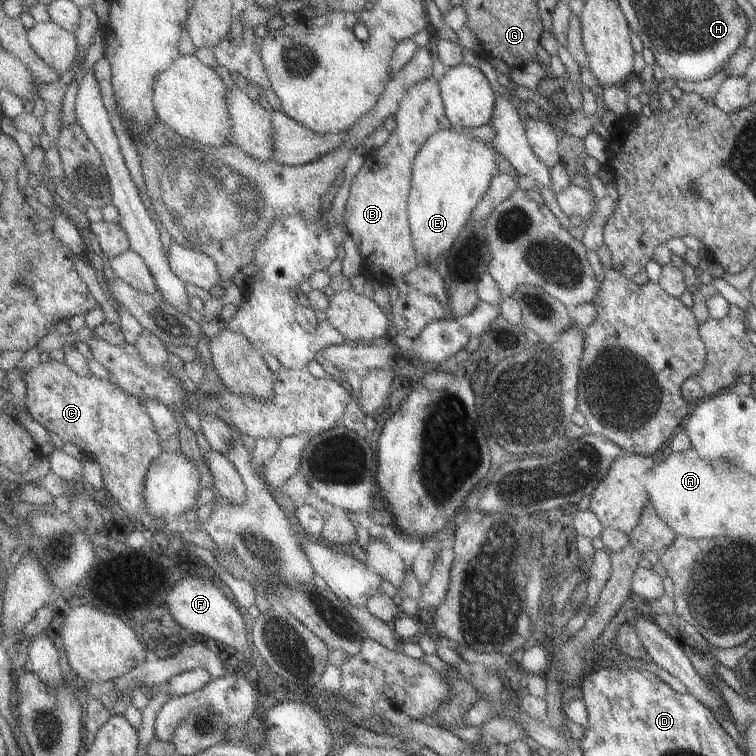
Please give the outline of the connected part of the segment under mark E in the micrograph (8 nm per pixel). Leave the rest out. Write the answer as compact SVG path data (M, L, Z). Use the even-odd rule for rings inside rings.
M457 126L437 131L420 151L414 163L413 192L409 204L415 247L422 263L437 266L441 256L448 252L464 225L489 190L489 184L498 173L497 150L462 134Z

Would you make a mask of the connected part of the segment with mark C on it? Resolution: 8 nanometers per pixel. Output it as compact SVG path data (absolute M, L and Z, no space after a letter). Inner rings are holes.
M65 360L40 363L27 372L25 379L31 415L56 432L64 442L80 446L84 455L101 465L109 493L132 519L144 516L147 512L145 486L149 468L166 450L148 404L122 390L110 379L78 374Z

